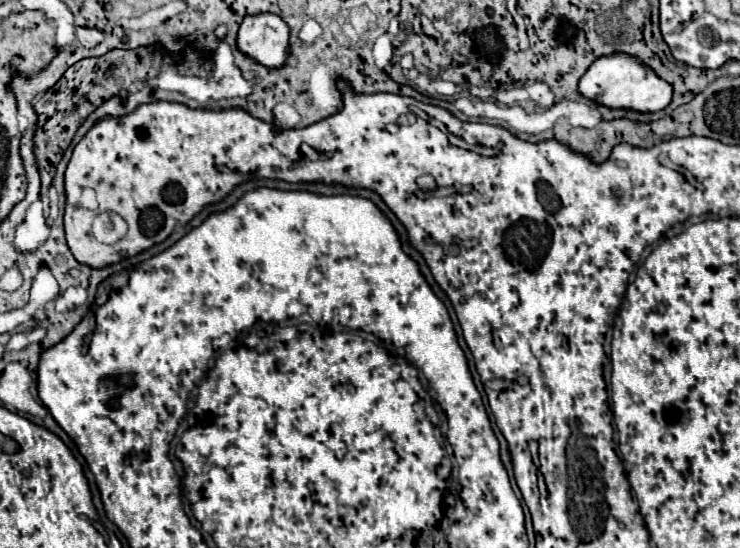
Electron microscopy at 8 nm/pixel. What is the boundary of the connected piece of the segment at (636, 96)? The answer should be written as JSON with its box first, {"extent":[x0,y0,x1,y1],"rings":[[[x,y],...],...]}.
{"extent":[580,53,672,113],"rings":[[[610,53],[598,57],[588,71],[580,79],[580,93],[588,99],[596,99],[598,103],[610,109],[636,109],[642,113],[654,113],[668,107],[672,101],[672,85],[656,75],[656,71],[644,65],[640,59],[628,53]]]}

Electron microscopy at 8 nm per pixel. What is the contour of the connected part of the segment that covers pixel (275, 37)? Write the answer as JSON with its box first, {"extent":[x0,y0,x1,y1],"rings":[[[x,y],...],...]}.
{"extent":[236,13,290,69],"rings":[[[274,13],[248,15],[240,23],[236,47],[256,63],[268,69],[280,69],[290,55],[290,27]]]}

